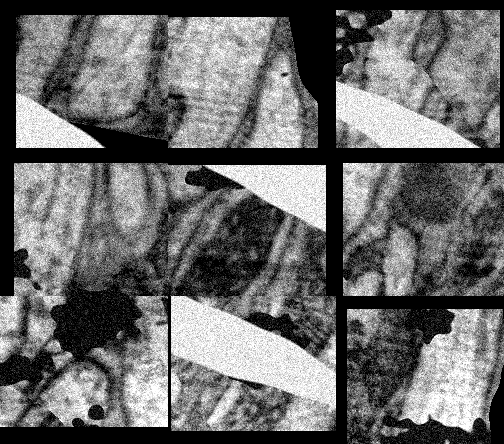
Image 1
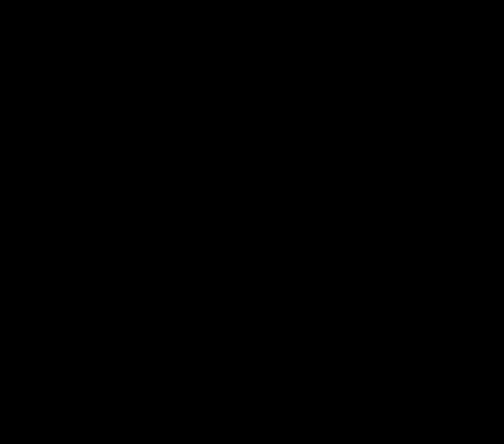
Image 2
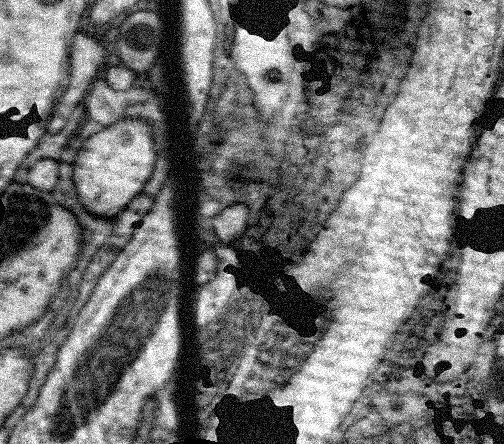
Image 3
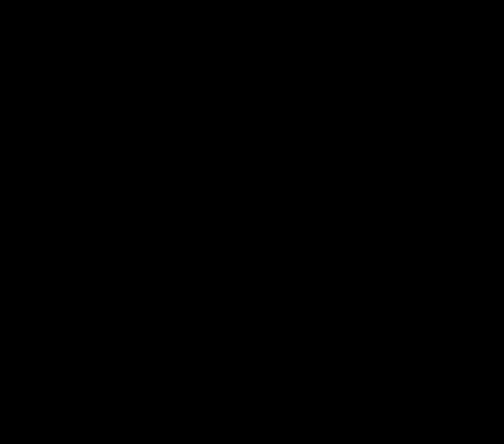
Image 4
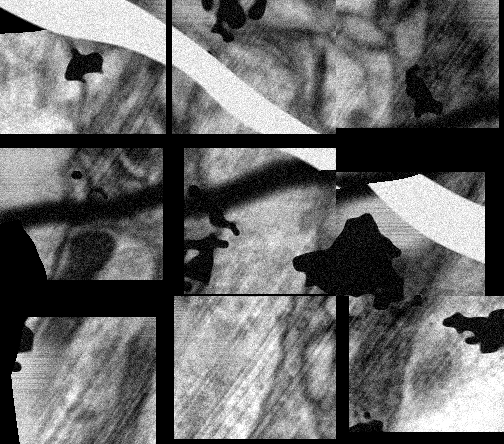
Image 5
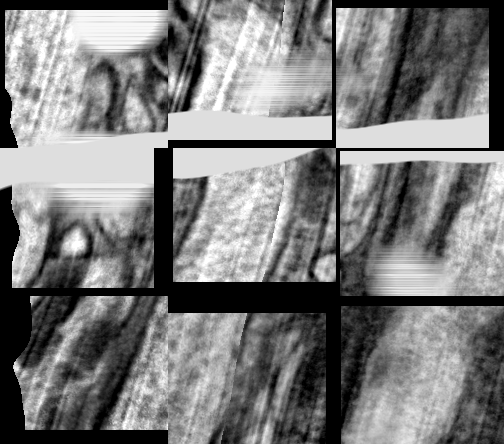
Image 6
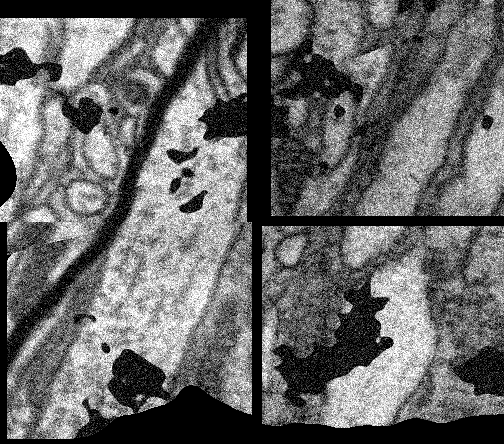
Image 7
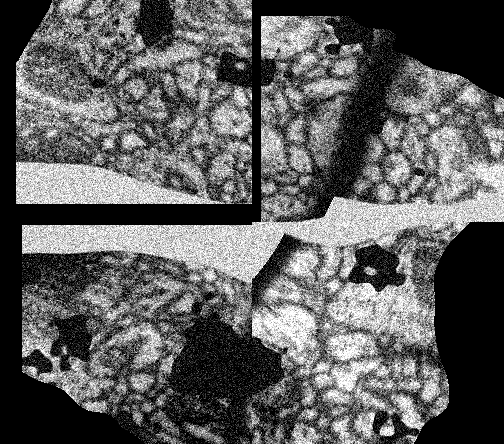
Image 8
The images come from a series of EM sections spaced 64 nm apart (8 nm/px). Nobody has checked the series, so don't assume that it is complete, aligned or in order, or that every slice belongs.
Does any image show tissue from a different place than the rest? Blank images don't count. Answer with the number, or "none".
8

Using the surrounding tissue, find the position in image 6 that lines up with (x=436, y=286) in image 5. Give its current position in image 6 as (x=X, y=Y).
(x=441, y=238)

